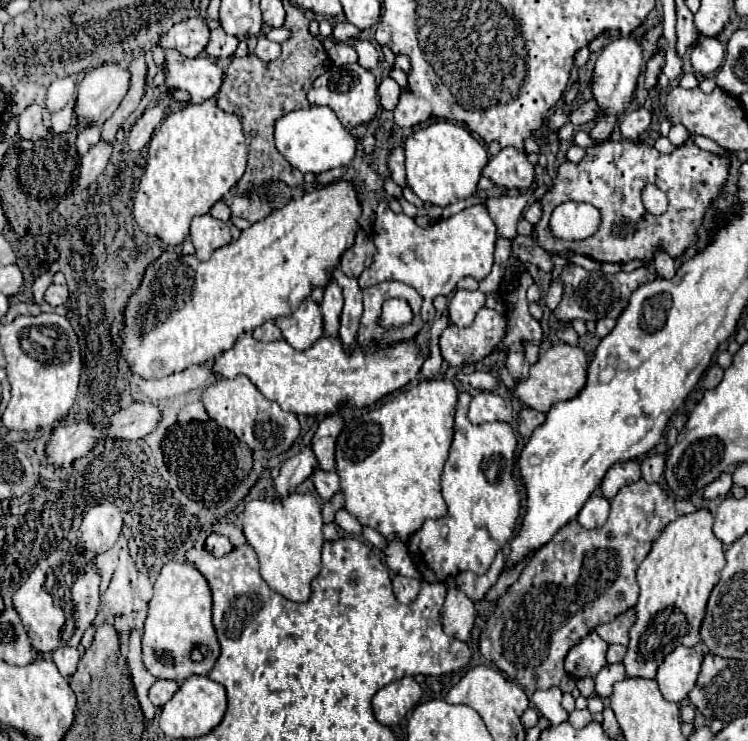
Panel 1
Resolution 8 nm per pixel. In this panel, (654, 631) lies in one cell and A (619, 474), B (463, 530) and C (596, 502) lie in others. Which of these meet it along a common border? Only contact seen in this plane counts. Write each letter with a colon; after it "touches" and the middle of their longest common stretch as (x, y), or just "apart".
A: apart
B: apart
C: apart

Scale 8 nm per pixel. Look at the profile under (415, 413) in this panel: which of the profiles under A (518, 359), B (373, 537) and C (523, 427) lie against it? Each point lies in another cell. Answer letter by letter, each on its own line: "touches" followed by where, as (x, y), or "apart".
A: apart
B: touches (377, 531)
C: apart

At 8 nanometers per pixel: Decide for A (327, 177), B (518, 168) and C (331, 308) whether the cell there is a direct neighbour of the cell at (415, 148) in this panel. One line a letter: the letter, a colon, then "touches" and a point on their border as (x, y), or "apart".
A: apart
B: touches (485, 165)
C: apart

